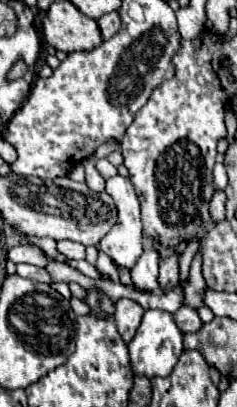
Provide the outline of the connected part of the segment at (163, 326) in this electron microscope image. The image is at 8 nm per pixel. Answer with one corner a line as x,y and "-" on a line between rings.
146,310
142,324
136,332
136,336
128,342
128,354
130,354
130,368
134,376
146,376
148,380
156,376
168,376
172,368
176,366
180,354
182,354
182,332
176,326
170,312
164,310

